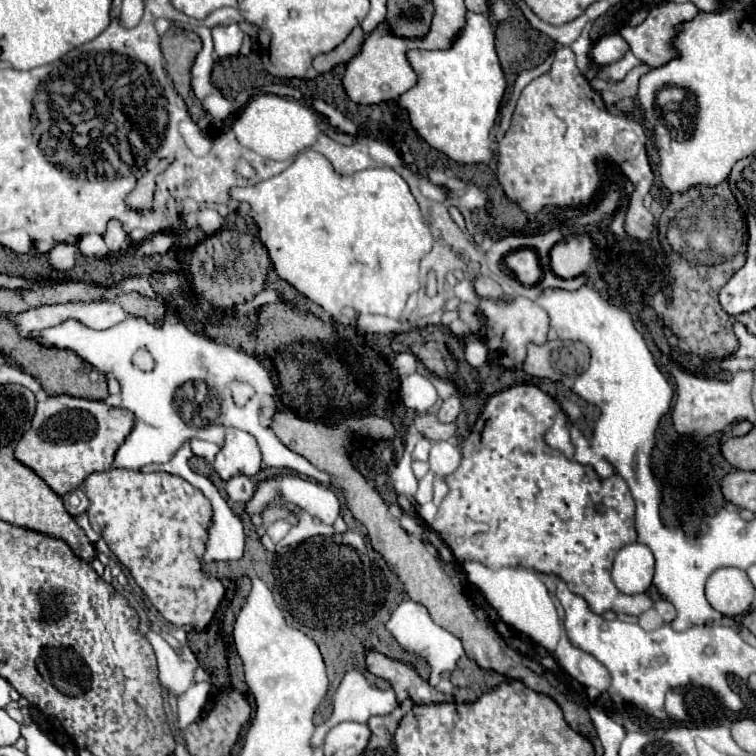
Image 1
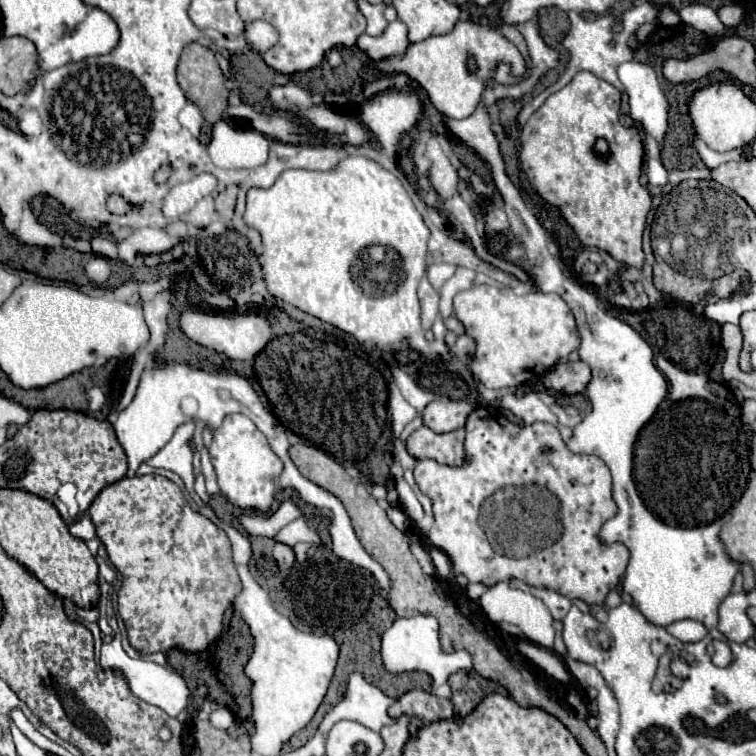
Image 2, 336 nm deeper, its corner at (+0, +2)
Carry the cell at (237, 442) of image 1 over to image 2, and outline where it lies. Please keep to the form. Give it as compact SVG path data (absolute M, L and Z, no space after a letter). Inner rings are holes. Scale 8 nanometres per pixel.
M228 415L224 423L214 431L210 445L210 459L218 475L220 491L232 505L242 509L268 511L276 493L276 479L282 473L282 461L270 449L268 439L256 429L246 415Z

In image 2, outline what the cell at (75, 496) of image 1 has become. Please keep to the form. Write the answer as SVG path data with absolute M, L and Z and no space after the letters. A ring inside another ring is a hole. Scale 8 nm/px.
M84 513L84 515L80 515L76 521L72 521L72 523L70 523L70 533L72 533L74 537L78 537L78 539L84 539L84 541L96 537L96 527L94 527L90 515Z

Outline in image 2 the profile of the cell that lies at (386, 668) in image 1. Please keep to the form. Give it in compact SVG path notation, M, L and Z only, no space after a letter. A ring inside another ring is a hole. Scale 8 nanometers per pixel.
M412 689L400 695L394 705L388 709L390 717L400 717L400 715L410 717L410 733L414 735L422 725L428 725L438 719L448 719L452 717L452 703L450 699L438 699L432 693Z

